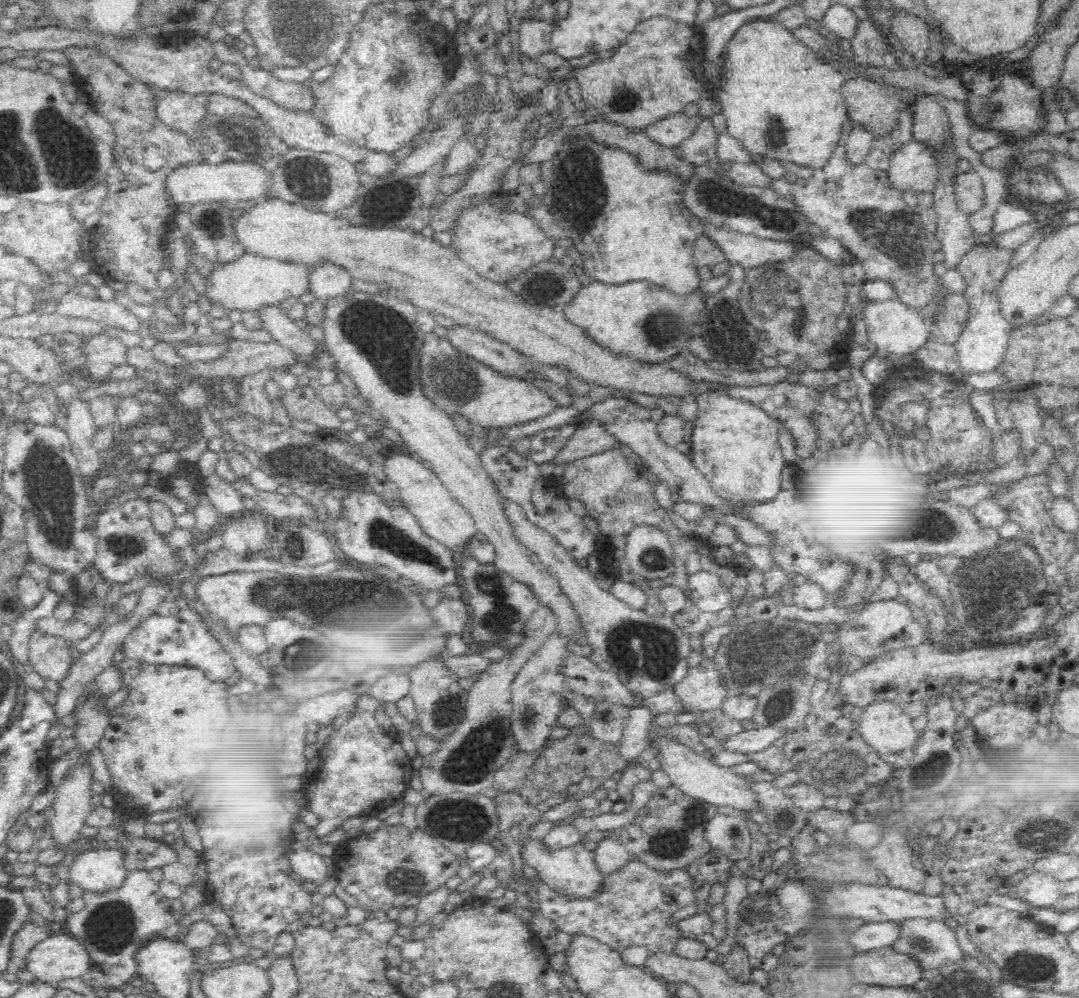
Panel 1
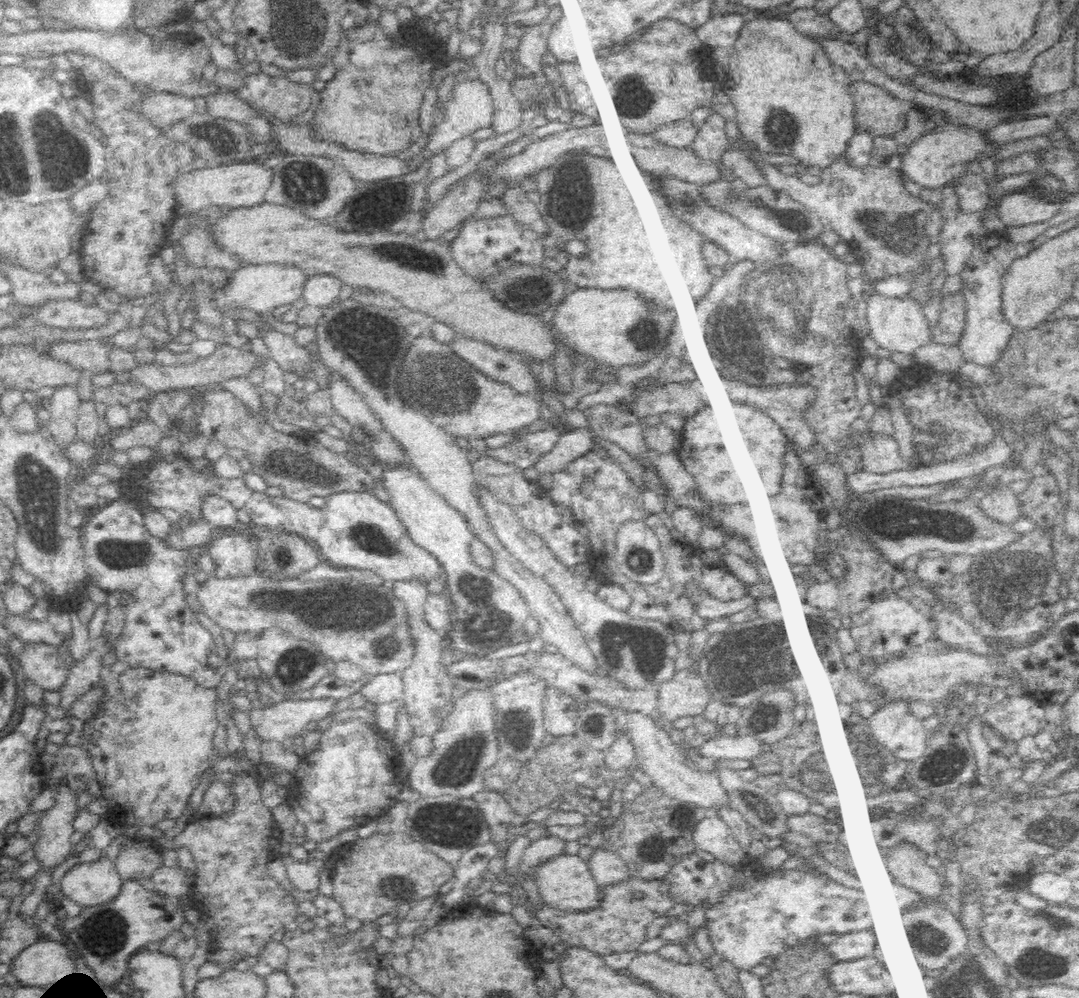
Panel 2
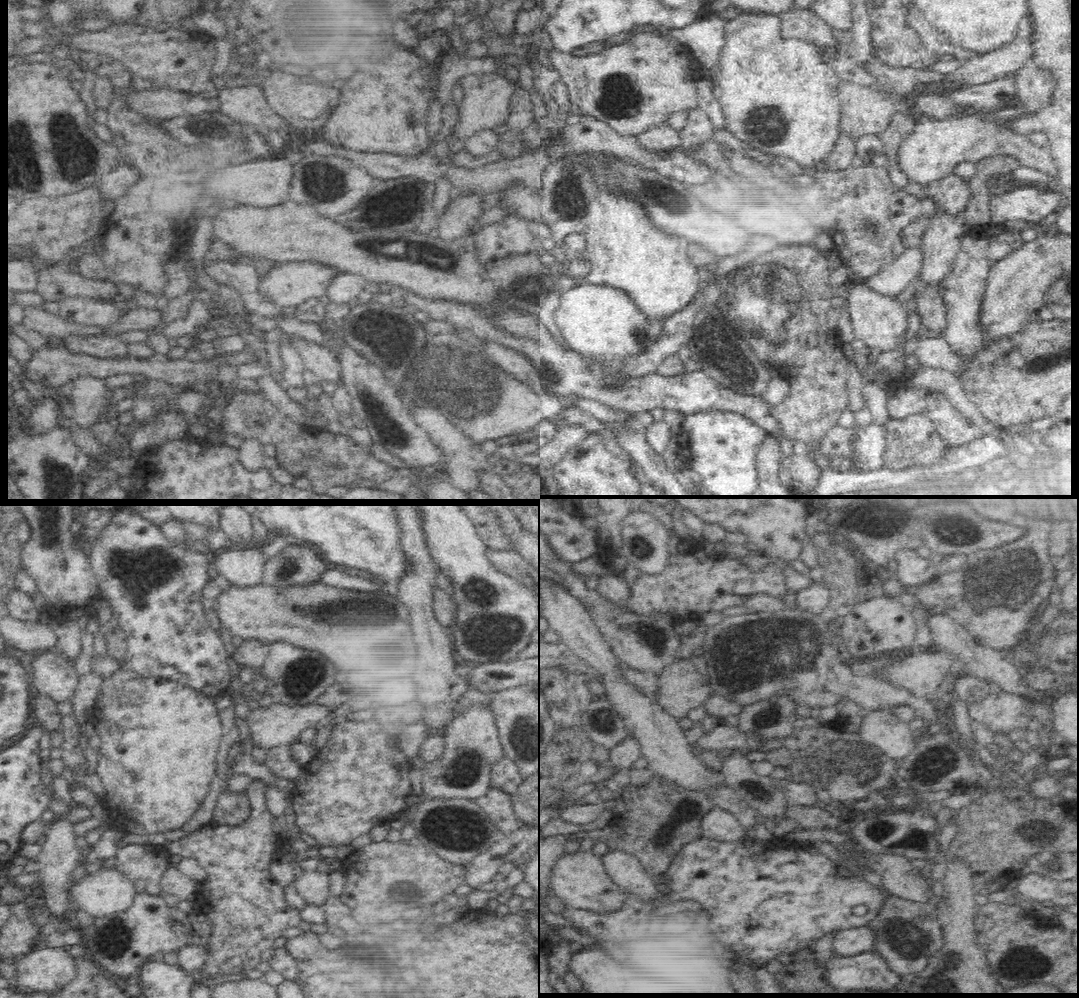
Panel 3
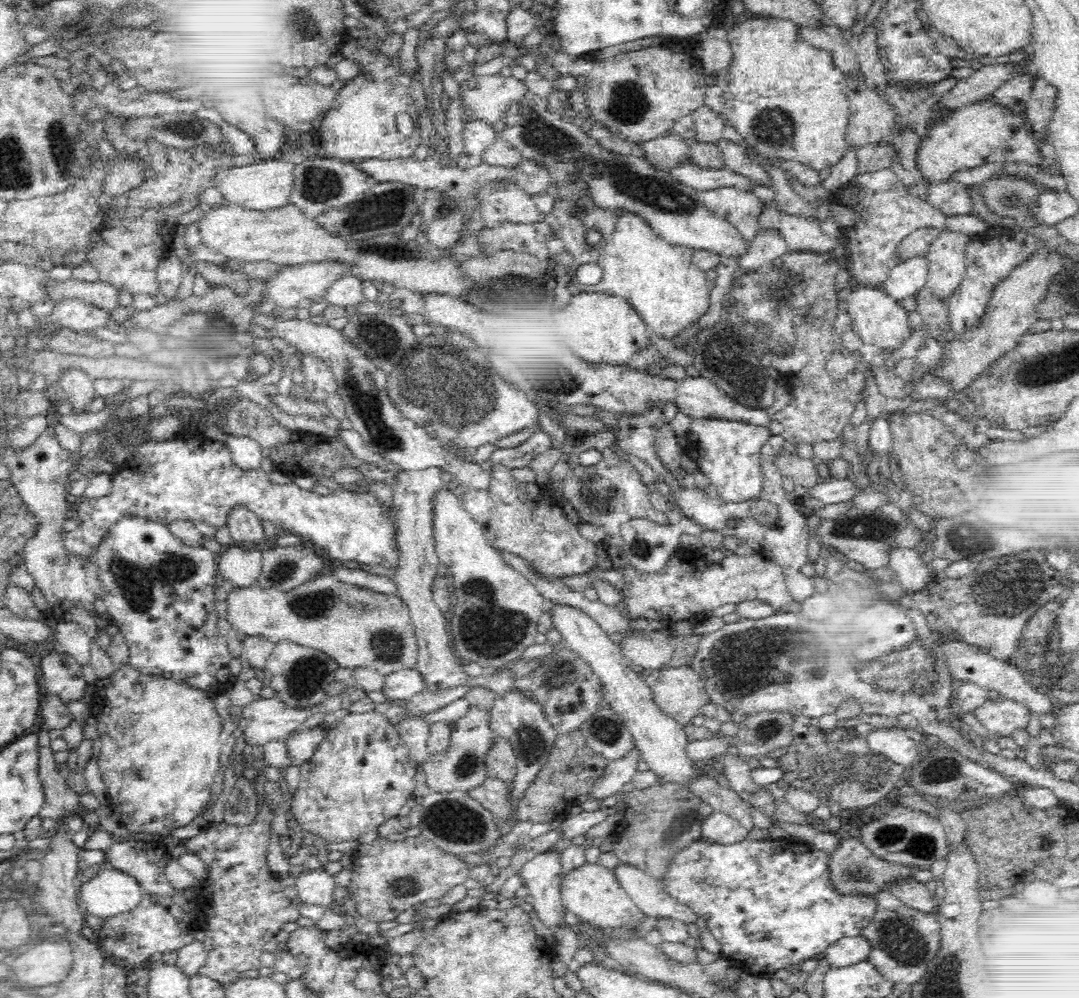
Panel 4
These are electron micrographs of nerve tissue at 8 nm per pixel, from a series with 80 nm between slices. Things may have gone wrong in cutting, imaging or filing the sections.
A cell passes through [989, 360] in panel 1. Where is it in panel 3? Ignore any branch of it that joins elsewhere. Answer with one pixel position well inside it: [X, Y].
[963, 293]

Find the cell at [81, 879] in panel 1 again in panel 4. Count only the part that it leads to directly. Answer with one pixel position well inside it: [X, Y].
[111, 894]

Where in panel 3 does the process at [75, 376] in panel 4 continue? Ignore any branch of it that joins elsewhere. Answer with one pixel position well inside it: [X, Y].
[89, 397]

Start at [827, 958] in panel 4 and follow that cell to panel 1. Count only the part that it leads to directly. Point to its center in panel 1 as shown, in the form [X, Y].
[871, 937]

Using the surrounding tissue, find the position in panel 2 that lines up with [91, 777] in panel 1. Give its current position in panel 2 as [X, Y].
[82, 780]

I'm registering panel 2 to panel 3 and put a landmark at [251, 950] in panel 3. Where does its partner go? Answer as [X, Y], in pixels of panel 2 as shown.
[243, 946]

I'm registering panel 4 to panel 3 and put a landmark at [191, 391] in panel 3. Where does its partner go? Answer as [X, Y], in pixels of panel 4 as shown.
[183, 392]

